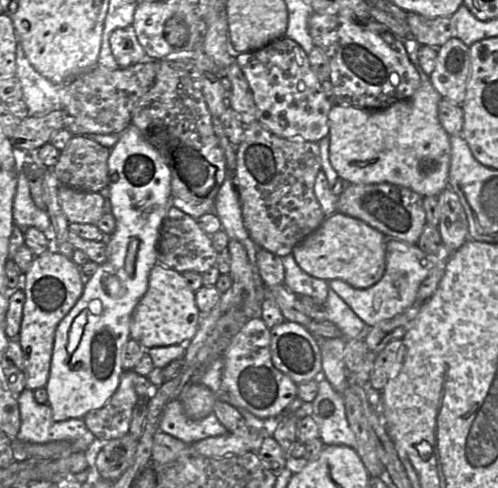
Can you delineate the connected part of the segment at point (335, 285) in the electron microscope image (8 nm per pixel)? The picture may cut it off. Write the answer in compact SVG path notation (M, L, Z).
M387 238L385 272L376 284L366 289L357 289L343 280L334 279L328 281L328 285L368 327L373 327L383 320L399 315L417 302L418 289L431 269L440 262L447 263L452 253L442 243L435 253L427 254L417 244Z

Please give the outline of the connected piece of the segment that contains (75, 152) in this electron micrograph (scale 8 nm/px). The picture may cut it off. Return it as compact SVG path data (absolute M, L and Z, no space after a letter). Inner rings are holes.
M72 135L59 152L57 162L48 168L61 184L75 189L99 192L109 183L107 161L110 149L81 135Z

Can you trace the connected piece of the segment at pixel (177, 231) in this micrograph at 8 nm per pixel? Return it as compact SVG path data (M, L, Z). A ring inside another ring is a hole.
M171 206L163 220L156 249L157 263L180 273L193 271L204 273L216 265L218 252L212 246L211 237L198 225L196 219Z

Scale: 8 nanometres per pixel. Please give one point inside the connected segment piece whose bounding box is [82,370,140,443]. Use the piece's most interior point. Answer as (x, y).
(112, 421)

